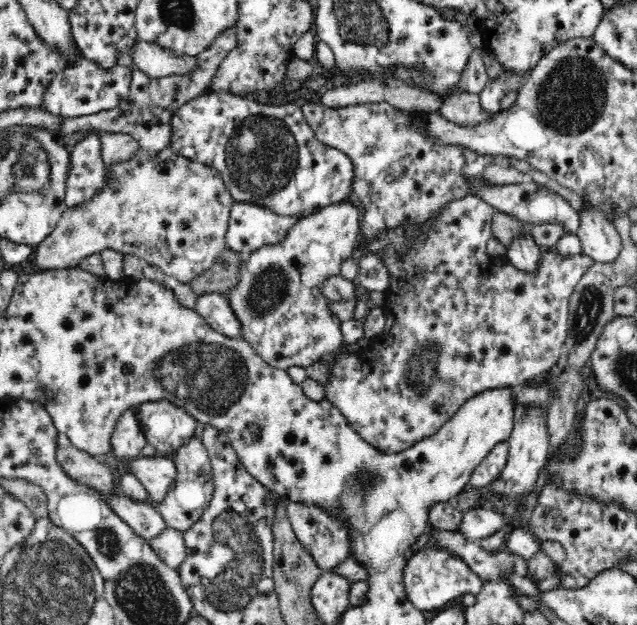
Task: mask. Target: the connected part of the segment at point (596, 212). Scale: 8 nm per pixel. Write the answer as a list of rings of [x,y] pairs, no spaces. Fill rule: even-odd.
[[[583,201],[578,211],[576,235],[582,244],[582,254],[595,262],[613,262],[619,256],[621,236],[612,217],[599,205]]]

